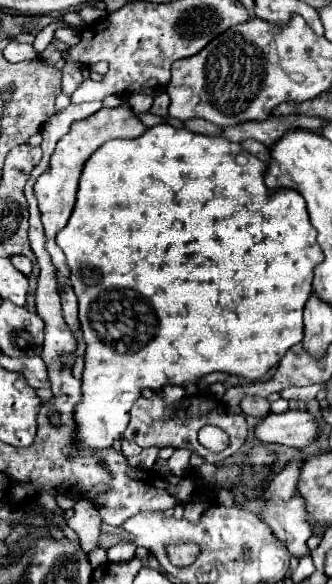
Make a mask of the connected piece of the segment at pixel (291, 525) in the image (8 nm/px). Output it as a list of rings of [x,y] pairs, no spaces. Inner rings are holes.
[[[298,454],[290,462],[286,462],[286,466],[282,468],[282,472],[272,480],[270,488],[262,494],[264,506],[262,506],[260,500],[246,502],[246,510],[260,512],[262,518],[266,520],[266,524],[272,528],[274,536],[278,540],[282,540],[286,544],[286,548],[290,550],[290,554],[294,554],[298,558],[308,552],[306,540],[312,536],[312,528],[310,528],[308,518],[306,518],[306,500],[298,492],[298,480],[300,480],[300,468],[302,468],[300,464],[304,464],[304,462],[306,462],[306,456],[304,454]]]

